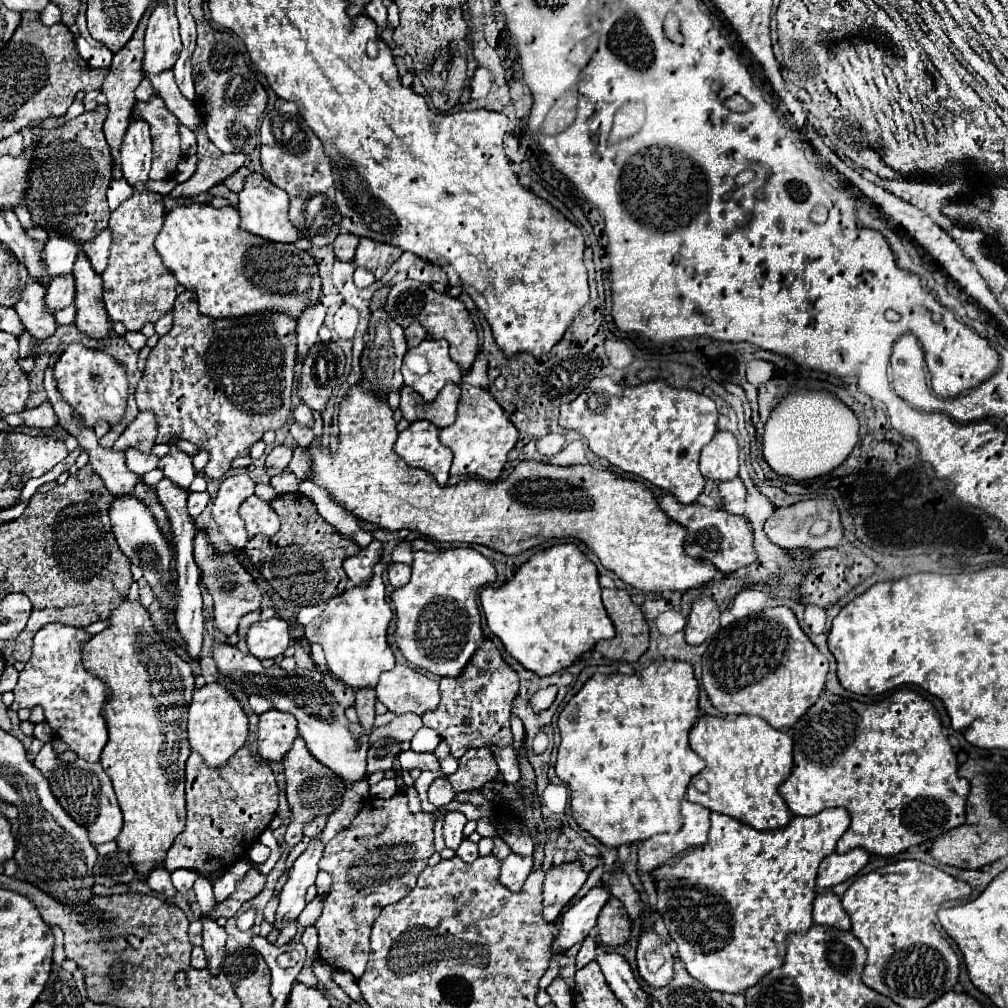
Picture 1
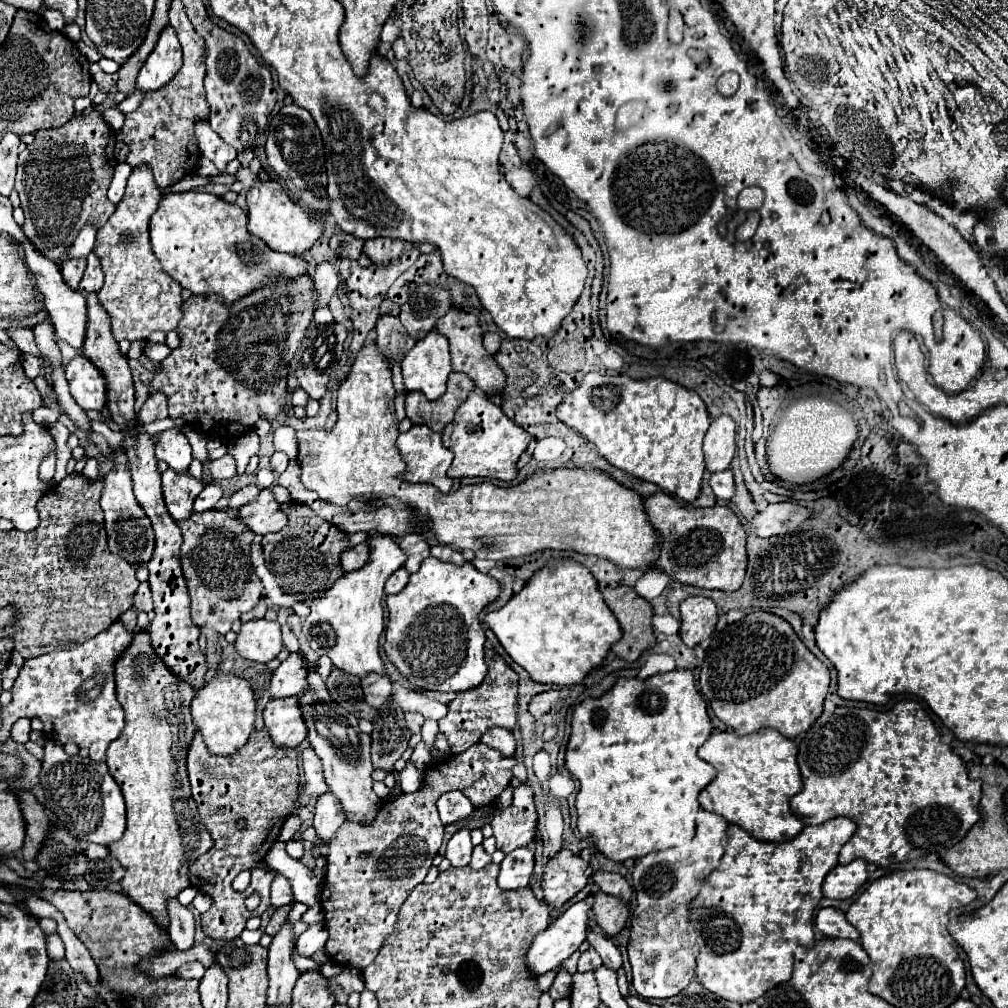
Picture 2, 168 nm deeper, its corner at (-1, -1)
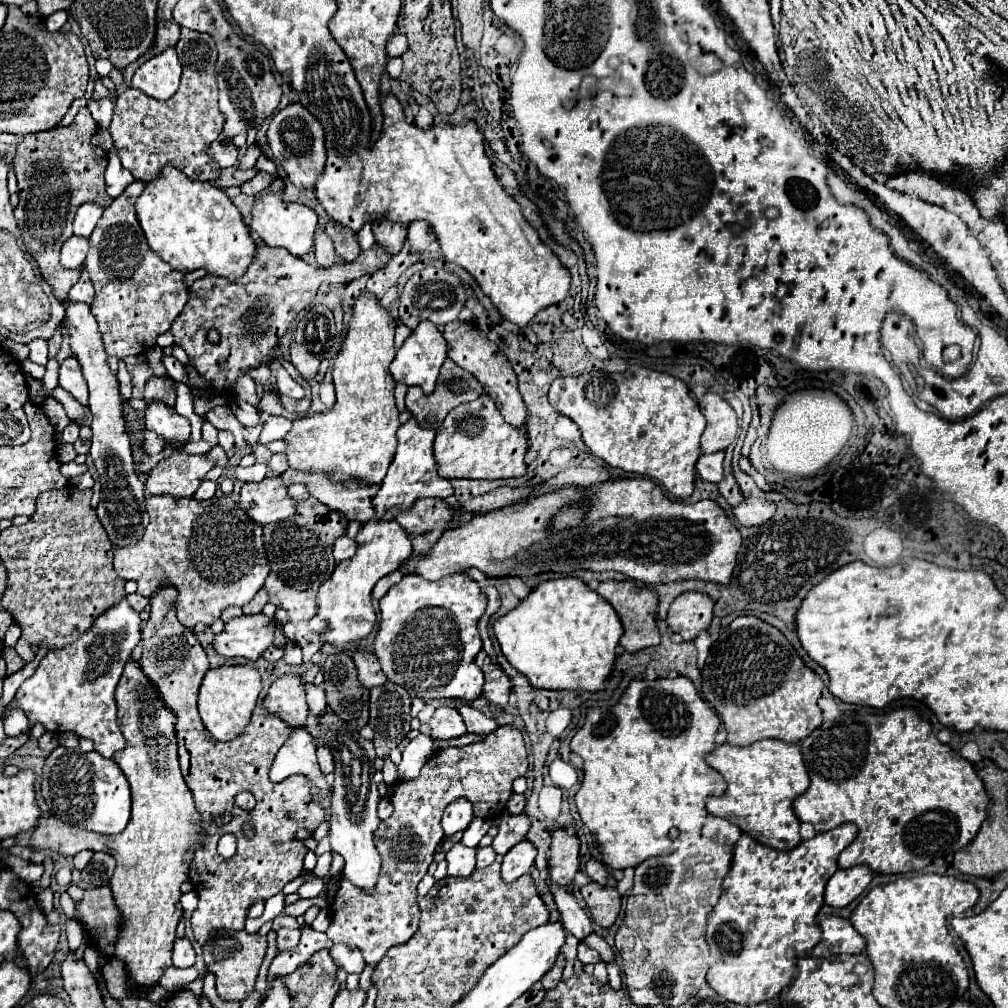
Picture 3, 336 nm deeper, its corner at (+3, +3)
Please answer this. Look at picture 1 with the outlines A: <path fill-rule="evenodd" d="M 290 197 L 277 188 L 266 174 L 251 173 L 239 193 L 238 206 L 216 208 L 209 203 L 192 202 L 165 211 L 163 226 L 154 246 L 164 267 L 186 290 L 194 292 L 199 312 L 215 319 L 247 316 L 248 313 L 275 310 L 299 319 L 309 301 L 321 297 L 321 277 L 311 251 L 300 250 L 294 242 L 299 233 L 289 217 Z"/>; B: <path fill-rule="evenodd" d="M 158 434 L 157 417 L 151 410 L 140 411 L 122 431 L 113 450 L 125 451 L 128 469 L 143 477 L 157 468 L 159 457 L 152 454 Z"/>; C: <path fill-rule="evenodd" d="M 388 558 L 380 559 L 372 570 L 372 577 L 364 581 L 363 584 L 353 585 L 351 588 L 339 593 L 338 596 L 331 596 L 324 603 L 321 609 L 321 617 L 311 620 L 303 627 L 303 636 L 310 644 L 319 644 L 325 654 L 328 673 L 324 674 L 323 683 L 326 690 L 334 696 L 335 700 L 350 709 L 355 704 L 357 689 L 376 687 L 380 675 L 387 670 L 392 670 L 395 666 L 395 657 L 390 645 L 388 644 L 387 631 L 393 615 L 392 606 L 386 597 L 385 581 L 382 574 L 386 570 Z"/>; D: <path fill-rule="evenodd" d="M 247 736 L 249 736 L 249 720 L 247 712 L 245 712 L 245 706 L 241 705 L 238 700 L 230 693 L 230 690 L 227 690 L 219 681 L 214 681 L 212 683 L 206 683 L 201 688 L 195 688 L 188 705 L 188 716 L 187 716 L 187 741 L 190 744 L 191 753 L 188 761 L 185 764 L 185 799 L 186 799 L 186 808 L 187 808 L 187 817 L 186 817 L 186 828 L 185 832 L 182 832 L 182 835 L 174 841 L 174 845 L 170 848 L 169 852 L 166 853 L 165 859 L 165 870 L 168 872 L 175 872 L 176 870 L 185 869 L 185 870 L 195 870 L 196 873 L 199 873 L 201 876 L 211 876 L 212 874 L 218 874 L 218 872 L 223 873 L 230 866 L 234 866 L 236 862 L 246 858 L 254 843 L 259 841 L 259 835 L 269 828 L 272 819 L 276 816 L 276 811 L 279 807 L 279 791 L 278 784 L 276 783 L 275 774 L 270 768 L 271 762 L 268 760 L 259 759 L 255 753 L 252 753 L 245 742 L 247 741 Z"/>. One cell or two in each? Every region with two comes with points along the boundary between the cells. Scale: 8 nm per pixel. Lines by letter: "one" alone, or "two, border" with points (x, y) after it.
A: two, border (237, 207), (238, 224), (246, 231), (272, 241), (293, 243)
B: two, border (125, 451), (130, 446), (133, 446), (141, 451), (150, 452)
C: two, border (327, 673), (338, 677), (356, 689)
D: two, border (244, 746), (240, 747), (223, 763), (215, 767), (208, 766), (195, 751), (191, 751)

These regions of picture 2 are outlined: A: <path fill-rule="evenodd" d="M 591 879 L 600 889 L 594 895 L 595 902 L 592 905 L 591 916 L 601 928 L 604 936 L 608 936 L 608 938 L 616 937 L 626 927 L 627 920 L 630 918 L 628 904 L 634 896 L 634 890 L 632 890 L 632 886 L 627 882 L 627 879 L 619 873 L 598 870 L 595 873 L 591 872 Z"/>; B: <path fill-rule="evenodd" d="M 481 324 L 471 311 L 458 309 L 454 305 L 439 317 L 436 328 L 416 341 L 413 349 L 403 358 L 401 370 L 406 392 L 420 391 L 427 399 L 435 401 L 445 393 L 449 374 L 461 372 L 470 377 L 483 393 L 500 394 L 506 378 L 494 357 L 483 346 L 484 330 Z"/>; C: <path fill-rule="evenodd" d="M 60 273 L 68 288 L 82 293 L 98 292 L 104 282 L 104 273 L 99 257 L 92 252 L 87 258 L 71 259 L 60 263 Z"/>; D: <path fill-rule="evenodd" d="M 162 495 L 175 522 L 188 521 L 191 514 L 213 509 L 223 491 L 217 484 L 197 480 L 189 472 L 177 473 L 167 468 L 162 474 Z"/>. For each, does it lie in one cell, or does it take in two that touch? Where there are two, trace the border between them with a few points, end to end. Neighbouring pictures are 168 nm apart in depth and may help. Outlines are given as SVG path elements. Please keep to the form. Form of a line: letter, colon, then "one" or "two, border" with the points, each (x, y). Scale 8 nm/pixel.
A: two, border (600, 890), (618, 896), (627, 904)
B: two, border (435, 328), (448, 340), (452, 371)
C: two, border (86, 258), (84, 270), (76, 290)
D: two, border (205, 483), (194, 498), (192, 504), (193, 512)

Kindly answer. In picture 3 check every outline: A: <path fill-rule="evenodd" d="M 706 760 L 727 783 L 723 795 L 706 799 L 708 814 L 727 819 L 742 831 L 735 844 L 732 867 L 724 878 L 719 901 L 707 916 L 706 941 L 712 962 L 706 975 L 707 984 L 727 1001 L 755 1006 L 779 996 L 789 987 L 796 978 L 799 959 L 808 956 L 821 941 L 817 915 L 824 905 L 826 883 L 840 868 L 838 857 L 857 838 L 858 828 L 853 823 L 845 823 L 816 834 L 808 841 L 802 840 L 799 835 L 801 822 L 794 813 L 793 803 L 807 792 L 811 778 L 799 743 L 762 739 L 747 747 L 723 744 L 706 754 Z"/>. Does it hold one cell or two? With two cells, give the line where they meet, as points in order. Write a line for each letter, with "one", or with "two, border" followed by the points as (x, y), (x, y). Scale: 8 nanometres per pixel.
A: two, border (742, 833), (747, 832), (763, 844), (787, 851), (798, 845), (802, 840)

